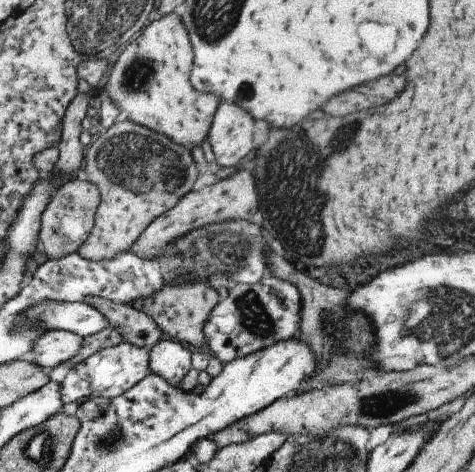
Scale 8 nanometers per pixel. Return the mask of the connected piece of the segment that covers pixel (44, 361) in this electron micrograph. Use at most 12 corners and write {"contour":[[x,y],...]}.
{"contour":[[45,331],[22,358],[44,370],[67,362],[82,340]]}

